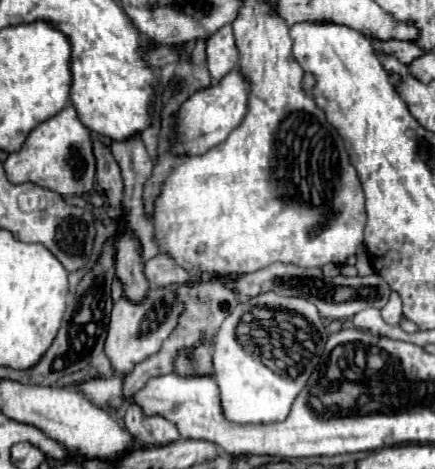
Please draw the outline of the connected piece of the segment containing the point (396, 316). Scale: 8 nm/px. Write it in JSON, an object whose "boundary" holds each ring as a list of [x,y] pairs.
{"boundary":[[[393,291],[389,301],[391,301],[391,303],[389,303],[389,307],[385,307],[385,309],[381,311],[381,317],[383,317],[383,321],[389,323],[389,325],[399,325],[401,319],[403,319],[403,315],[401,315],[401,305],[399,305],[401,299],[399,299],[399,295]]]}

